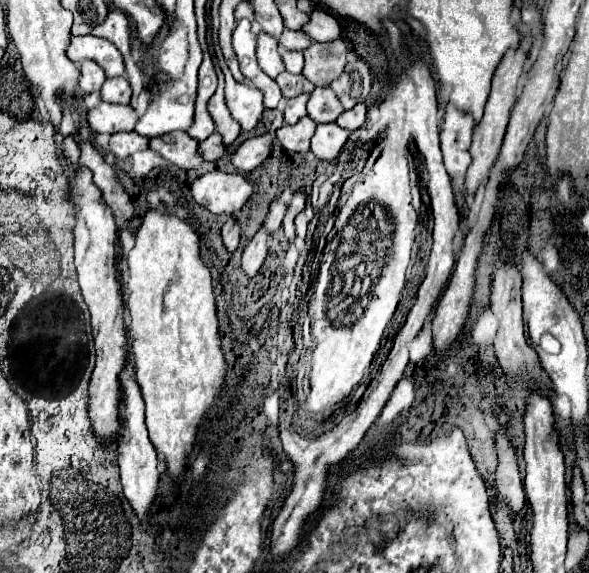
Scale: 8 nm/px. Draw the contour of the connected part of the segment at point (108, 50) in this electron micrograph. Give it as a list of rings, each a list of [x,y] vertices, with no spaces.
[[[74,36],[68,50],[70,60],[82,62],[82,60],[94,60],[98,62],[108,78],[122,76],[124,74],[124,60],[122,54],[118,54],[118,48],[112,42],[106,42],[98,36]]]

